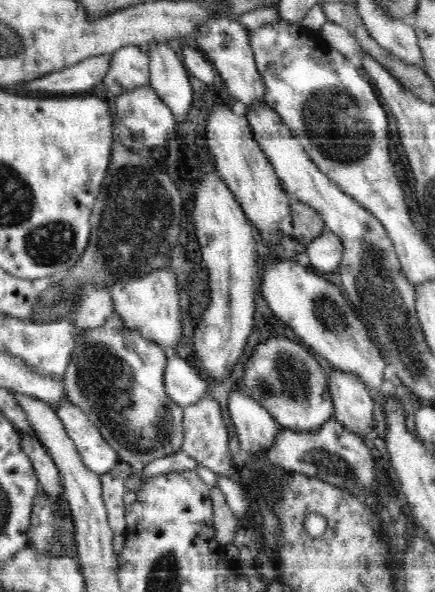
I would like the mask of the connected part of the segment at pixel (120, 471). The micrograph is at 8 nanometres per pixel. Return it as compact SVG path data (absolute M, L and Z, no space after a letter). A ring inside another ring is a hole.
M119 460L118 464L107 474L100 475L102 486L102 498L106 508L107 520L114 534L114 555L119 558L124 545L124 534L126 532L126 505L122 498L127 492L126 480L135 471L128 462Z

